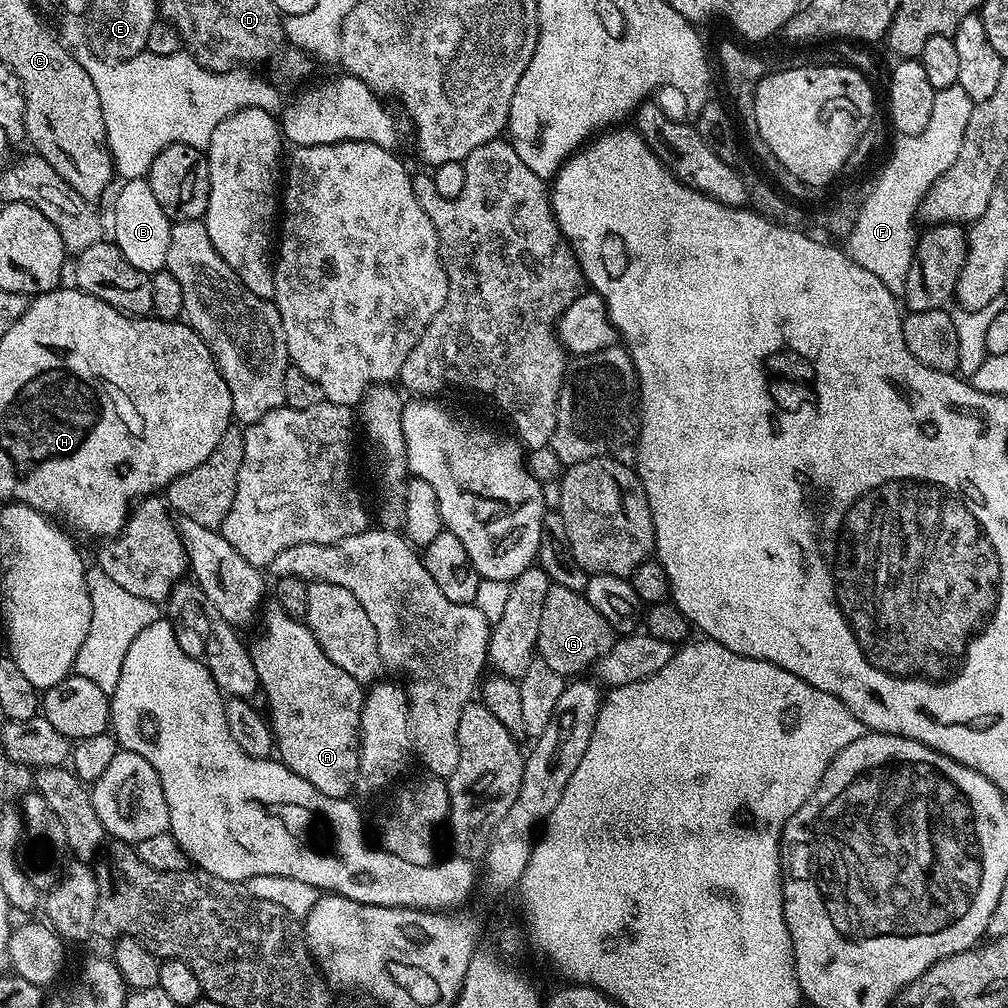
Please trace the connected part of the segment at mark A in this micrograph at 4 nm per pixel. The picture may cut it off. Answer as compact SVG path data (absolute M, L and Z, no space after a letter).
M275 602L263 609L262 620L263 616L264 629L256 641L251 641L250 651L258 670L262 696L268 699L266 712L270 717L278 759L294 770L298 778L306 778L314 790L322 790L322 794L339 800L351 797L352 788L354 792L360 779L360 719L365 689L354 678L350 678L342 666L334 666L334 662L326 658L322 646L318 646L318 638L314 638L303 619L292 617Z

